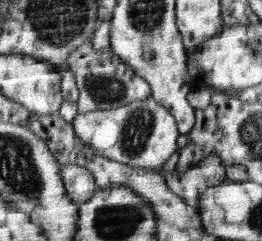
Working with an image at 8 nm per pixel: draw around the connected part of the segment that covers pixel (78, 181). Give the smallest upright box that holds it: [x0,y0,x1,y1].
[61,165,98,205]

